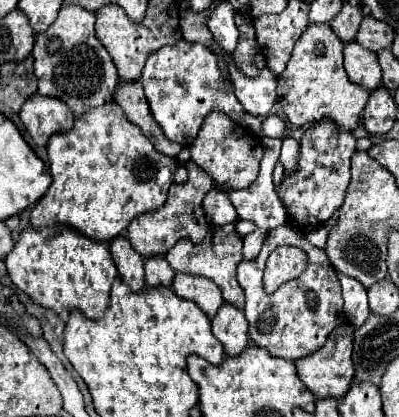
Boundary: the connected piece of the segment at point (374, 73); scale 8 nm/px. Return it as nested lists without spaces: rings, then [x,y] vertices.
[[[349,41],[345,43],[343,53],[345,53],[345,71],[353,83],[369,91],[381,85],[381,67],[373,51],[367,51],[357,41]]]

